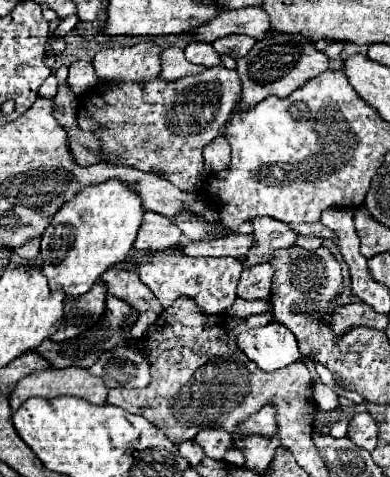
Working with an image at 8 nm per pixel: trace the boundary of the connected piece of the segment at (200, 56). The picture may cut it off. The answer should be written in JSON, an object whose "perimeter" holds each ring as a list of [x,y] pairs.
{"perimeter":[[[191,42],[185,48],[185,58],[193,64],[201,64],[201,66],[207,66],[207,68],[221,64],[221,58],[211,48],[211,44],[203,44],[203,42]]]}

